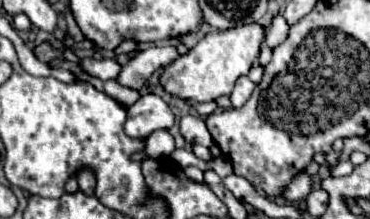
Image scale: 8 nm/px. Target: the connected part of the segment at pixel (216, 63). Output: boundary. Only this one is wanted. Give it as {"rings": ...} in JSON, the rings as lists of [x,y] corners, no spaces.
{"rings":[[[257,22],[239,28],[209,32],[195,48],[169,64],[169,68],[161,74],[161,84],[167,92],[191,102],[211,102],[219,96],[229,96],[237,78],[249,74],[253,62],[259,56],[263,38],[265,28]]]}

